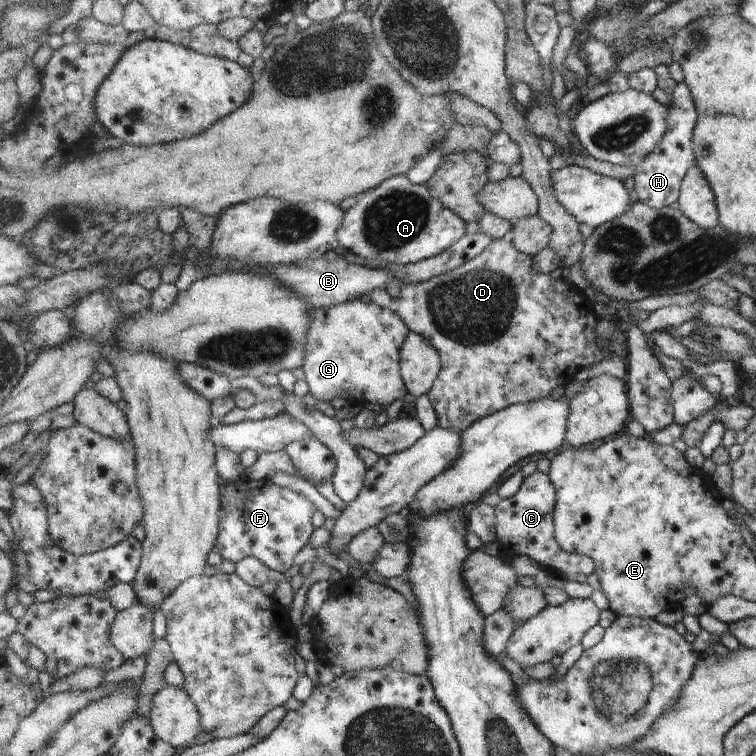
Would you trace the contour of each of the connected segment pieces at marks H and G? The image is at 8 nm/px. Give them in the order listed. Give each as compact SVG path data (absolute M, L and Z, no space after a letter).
M682 82L675 85L670 97L667 134L652 154L646 156L644 162L636 167L635 176L630 179L631 186L638 193L640 202L657 210L665 209L679 198L680 184L689 168L696 162L692 138L698 118L691 90Z
M345 302L333 308L315 308L313 326L309 328L308 355L302 370L309 384L310 394L321 402L333 398L354 400L359 404L371 403L387 407L395 400L405 398L408 388L401 374L401 354L410 328L396 311L377 306L375 302Z

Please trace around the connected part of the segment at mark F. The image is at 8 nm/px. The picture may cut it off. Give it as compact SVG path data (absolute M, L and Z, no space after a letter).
M247 472L235 480L227 482L220 478L221 514L220 514L220 535L215 550L225 560L240 563L244 558L255 557L281 574L289 572L295 564L297 554L309 544L313 534L313 522L311 517L317 511L315 506L300 496L297 492L286 487L275 485L269 478L267 480L251 480Z

